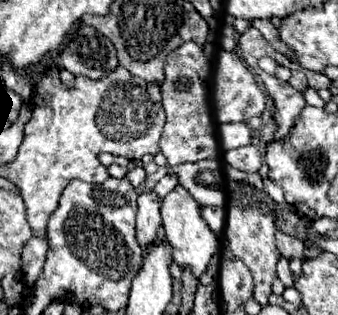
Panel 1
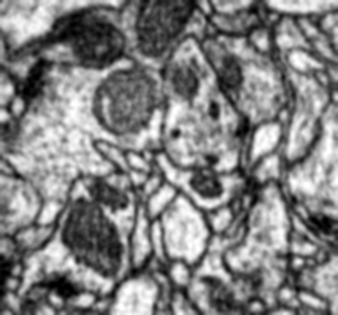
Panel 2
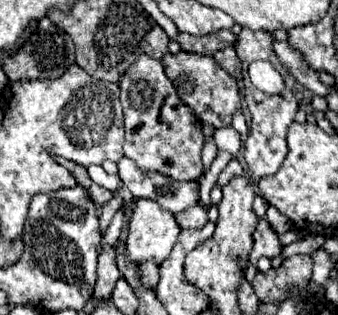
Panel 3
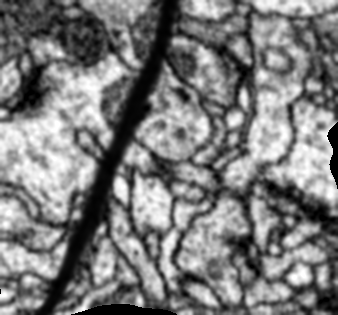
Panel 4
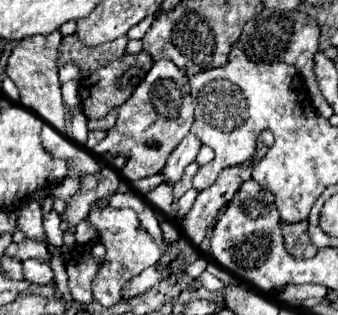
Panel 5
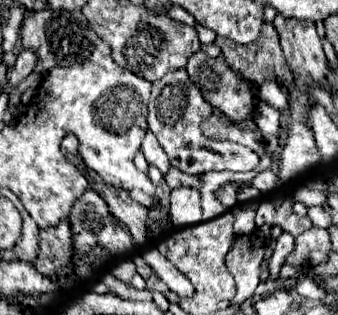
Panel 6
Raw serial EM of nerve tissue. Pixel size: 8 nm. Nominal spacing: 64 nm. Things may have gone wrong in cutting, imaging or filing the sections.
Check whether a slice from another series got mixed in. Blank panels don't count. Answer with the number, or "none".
none

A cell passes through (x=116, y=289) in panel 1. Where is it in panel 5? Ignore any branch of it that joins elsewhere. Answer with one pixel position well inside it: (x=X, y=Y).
(x=248, y=242)

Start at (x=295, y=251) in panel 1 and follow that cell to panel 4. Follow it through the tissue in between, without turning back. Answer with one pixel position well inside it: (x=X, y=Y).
(x=265, y=222)

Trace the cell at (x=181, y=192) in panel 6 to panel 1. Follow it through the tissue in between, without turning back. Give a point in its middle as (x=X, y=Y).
(x=191, y=242)

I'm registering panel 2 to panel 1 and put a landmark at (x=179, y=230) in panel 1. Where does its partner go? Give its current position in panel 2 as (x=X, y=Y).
(x=177, y=234)

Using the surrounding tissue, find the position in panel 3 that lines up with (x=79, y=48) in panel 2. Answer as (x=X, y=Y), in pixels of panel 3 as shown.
(x=44, y=62)

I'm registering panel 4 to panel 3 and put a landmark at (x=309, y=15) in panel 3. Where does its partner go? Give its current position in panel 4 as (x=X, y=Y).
(x=325, y=2)

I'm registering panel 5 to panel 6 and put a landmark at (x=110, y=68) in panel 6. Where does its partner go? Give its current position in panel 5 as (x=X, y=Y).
(x=230, y=65)

